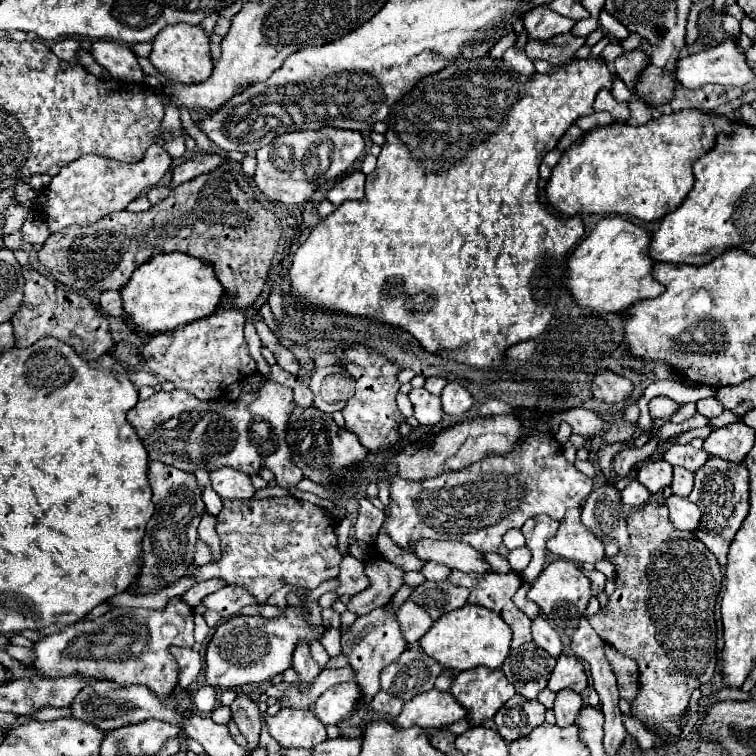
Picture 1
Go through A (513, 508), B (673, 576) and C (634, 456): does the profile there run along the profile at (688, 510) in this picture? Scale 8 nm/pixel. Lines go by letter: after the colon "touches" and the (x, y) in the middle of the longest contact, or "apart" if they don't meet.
A: apart
B: touches (673, 523)
C: apart

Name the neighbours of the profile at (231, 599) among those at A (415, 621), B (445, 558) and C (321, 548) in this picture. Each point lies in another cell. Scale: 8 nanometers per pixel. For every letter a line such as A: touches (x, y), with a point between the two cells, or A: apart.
A: apart
B: apart
C: touches (247, 588)

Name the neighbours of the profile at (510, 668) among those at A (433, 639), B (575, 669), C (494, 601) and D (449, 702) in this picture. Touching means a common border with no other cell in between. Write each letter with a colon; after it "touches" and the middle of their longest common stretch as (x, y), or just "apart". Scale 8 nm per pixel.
A: touches (505, 659)
B: touches (551, 673)
C: touches (521, 645)
D: apart

